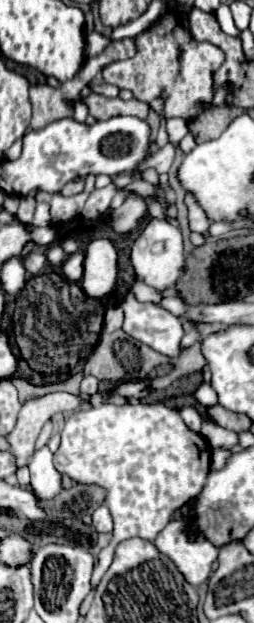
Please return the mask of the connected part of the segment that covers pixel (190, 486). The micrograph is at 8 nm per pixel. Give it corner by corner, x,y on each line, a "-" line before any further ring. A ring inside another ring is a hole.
103,404
99,408
81,408
67,420
61,432
61,446
57,450
57,470
61,474
71,476
83,484
99,484
107,490
105,504
111,510
115,528
113,528
113,542
111,546
139,536
153,540
179,512
179,508
195,498
199,490
203,490
209,474
211,464
211,448
207,440
195,432
191,432
185,422
181,420
179,412
167,408
165,404

